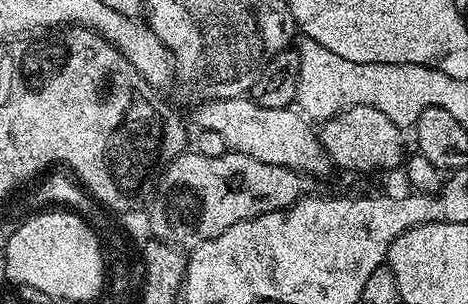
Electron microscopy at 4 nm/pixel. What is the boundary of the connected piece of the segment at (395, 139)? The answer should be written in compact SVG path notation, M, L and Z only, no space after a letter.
M353 105L321 122L316 136L337 168L339 165L350 173L374 173L377 169L394 169L403 164L402 133L403 130L394 125L384 111L376 111L376 107Z

